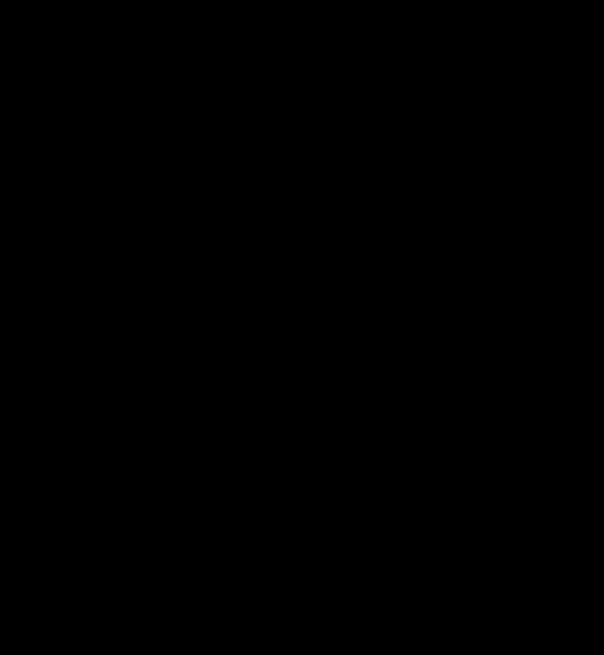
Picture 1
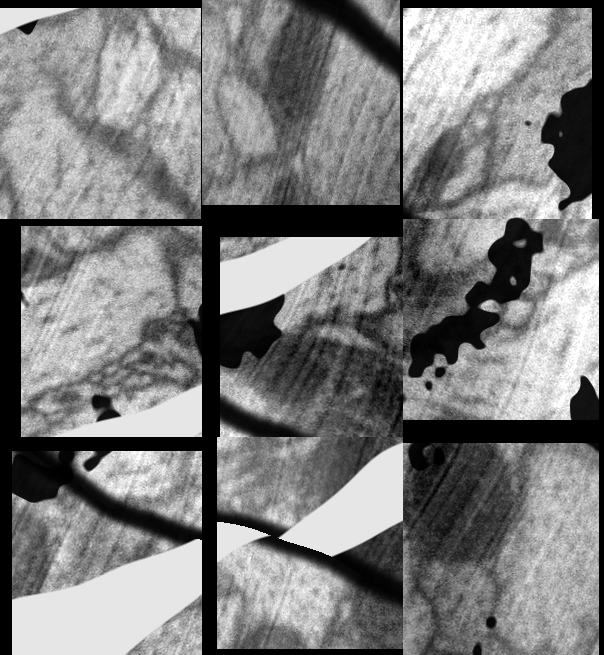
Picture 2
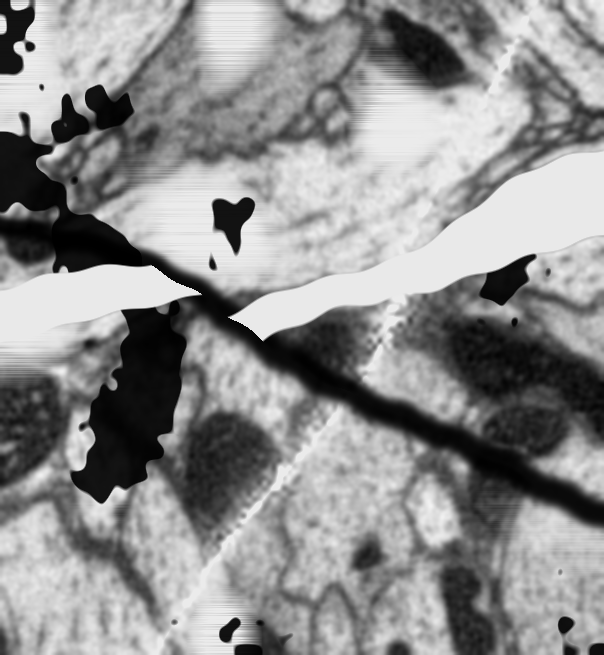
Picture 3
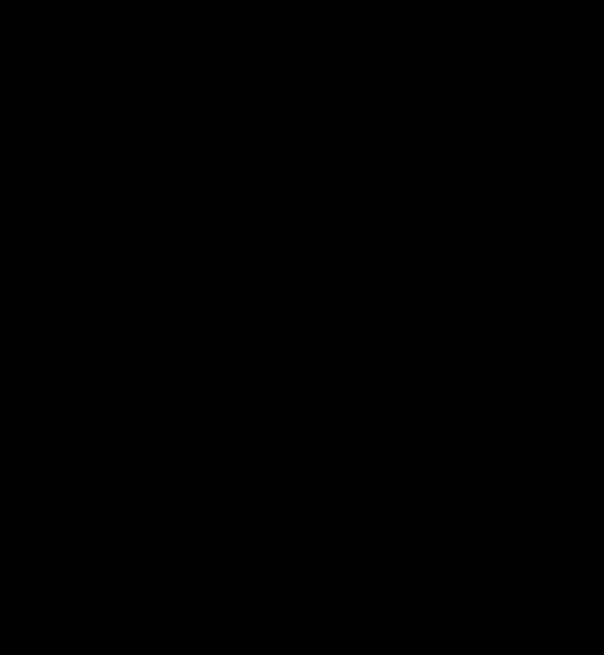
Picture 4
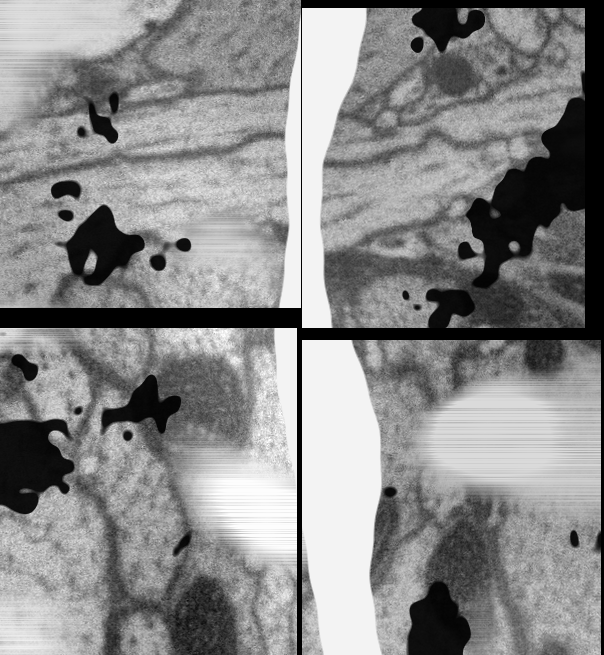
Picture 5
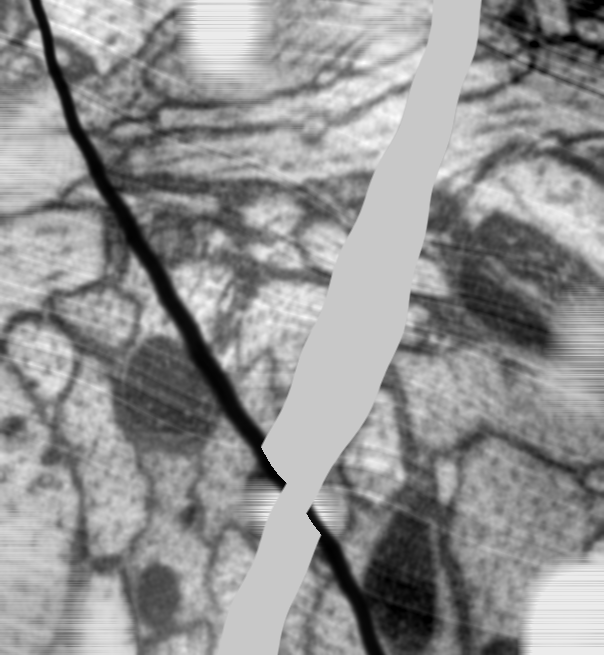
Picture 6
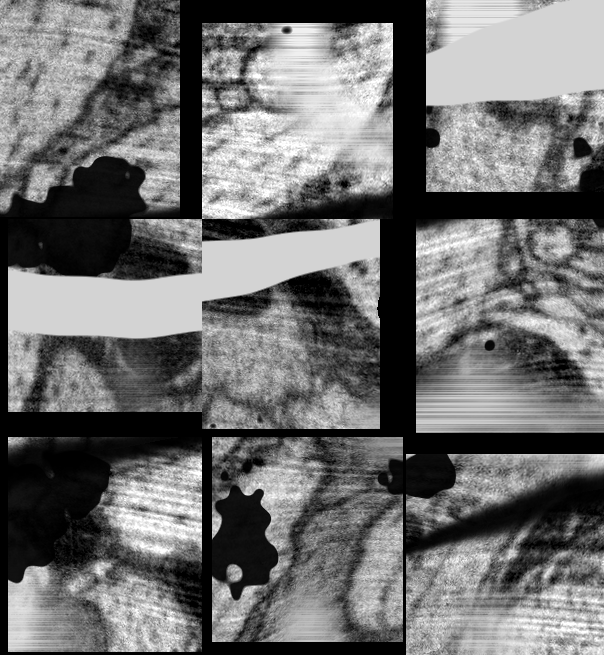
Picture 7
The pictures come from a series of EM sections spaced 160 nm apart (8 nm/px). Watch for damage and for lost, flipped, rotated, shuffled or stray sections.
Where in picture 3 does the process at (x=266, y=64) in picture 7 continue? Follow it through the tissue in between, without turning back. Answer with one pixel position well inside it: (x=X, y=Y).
(x=603, y=12)

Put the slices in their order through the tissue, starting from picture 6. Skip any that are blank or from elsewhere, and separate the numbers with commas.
6, 5, 3, 2, 7

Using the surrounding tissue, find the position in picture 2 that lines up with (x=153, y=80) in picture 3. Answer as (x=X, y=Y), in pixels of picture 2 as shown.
(x=551, y=74)

